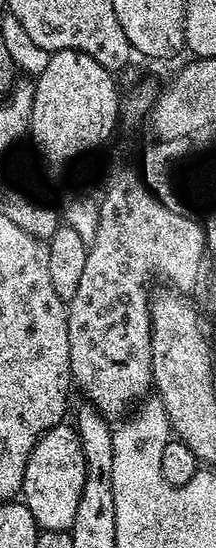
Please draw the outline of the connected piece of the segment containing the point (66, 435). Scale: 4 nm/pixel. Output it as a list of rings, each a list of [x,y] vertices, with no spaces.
[[[59,425],[48,429],[48,433],[44,433],[40,441],[36,441],[24,469],[20,499],[28,505],[28,509],[32,509],[32,517],[36,517],[41,530],[70,530],[70,526],[76,521],[76,505],[80,505],[85,476],[84,449],[73,426]]]

